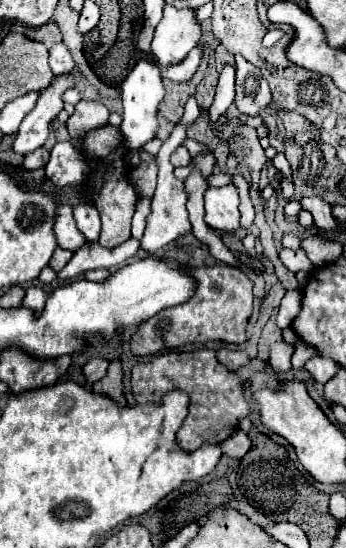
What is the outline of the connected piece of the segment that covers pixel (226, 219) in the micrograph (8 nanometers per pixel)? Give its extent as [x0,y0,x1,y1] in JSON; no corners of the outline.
[204,184,240,232]

